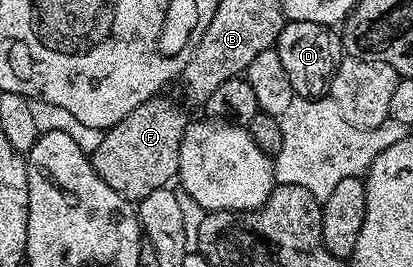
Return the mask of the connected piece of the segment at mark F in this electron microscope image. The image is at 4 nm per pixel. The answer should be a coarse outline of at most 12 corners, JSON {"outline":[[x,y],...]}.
{"outline":[[144,101],[92,152],[96,173],[137,201],[178,174],[188,116]]}

